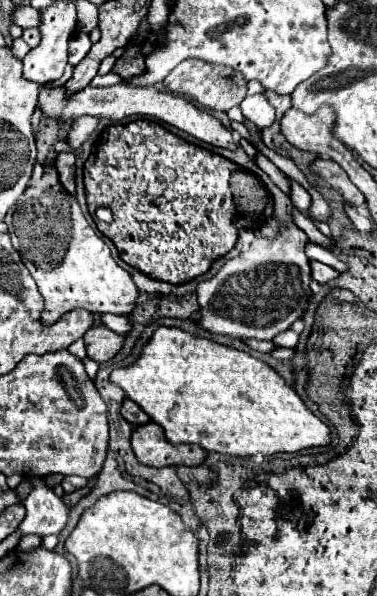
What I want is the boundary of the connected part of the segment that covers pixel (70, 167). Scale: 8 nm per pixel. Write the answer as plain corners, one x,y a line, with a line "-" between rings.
64,151
56,159
60,181
66,187
66,191
70,191
70,193
76,193
76,189
74,189
74,161
76,161
74,151

